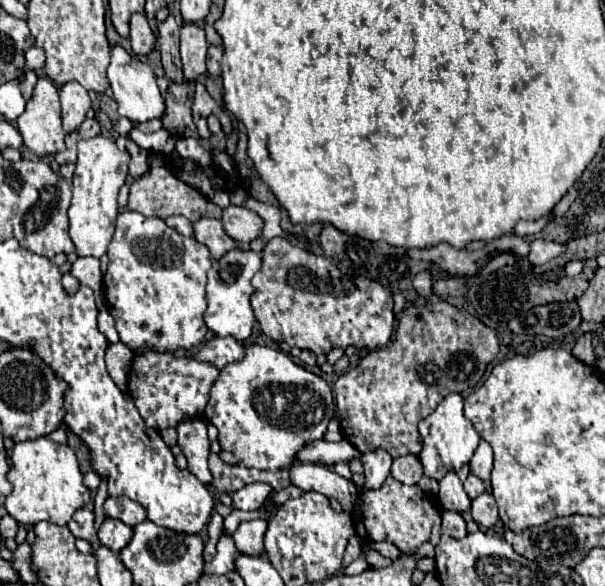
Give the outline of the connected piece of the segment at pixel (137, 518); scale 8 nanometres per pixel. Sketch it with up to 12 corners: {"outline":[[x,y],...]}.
{"outline":[[108,498],[104,512],[134,528],[148,520],[144,506],[126,498]]}

